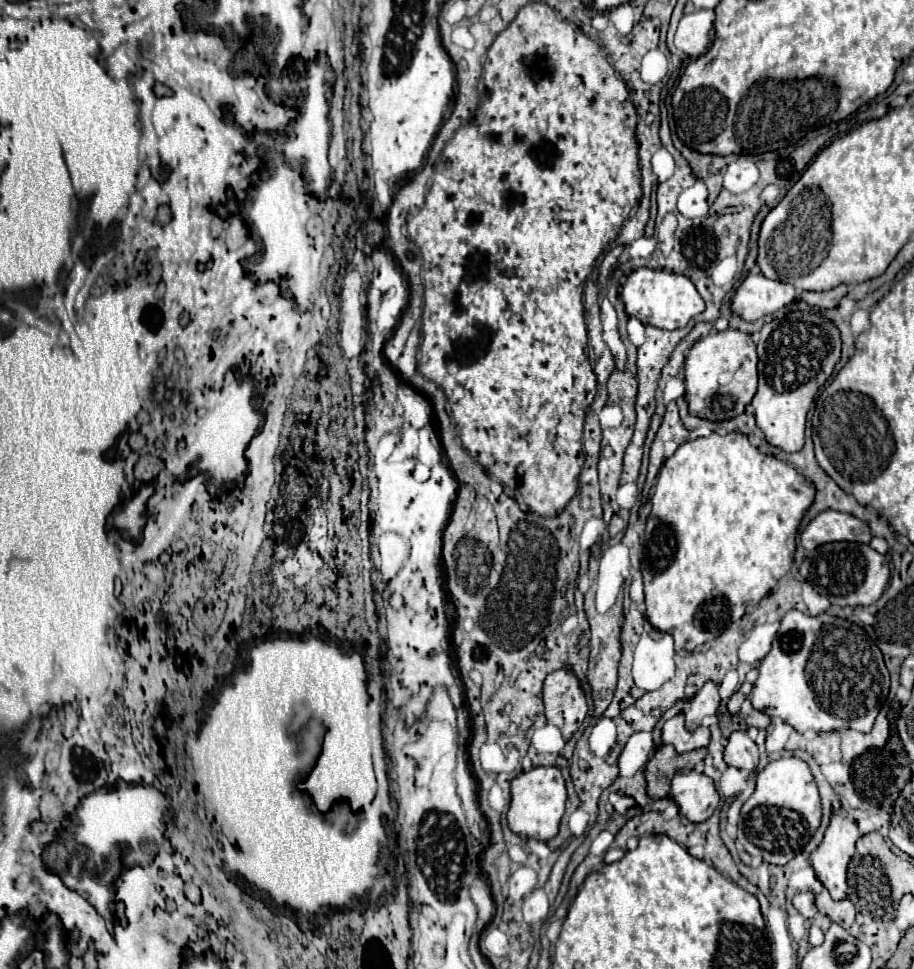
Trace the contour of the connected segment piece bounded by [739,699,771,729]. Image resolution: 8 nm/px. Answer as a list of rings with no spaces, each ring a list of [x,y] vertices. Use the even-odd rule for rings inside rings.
[[[745,699],[745,701],[743,701],[739,715],[743,715],[743,717],[745,717],[745,721],[749,723],[749,727],[765,729],[765,727],[769,727],[769,723],[771,723],[771,719],[767,717],[767,713],[757,711],[757,709],[751,705],[751,701],[749,701],[749,699]]]

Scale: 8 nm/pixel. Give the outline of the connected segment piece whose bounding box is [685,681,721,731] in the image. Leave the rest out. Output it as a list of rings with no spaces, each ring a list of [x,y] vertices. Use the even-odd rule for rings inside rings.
[[[707,681],[693,699],[689,699],[689,705],[687,705],[687,711],[685,711],[685,725],[687,729],[695,729],[701,725],[703,717],[707,715],[713,715],[717,713],[717,707],[719,707],[719,685],[715,681]]]

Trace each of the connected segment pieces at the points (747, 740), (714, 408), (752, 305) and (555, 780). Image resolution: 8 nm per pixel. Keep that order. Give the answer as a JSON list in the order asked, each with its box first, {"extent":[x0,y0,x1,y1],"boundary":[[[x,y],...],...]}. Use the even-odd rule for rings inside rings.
[{"extent":[725,731,759,771],"boundary":[[[735,731],[725,747],[725,763],[737,769],[755,771],[759,765],[759,749],[745,731]]]},{"extent":[685,331,757,419],"boundary":[[[715,331],[693,345],[685,359],[685,385],[689,411],[703,419],[731,419],[745,411],[757,391],[757,351],[749,333]],[[747,363],[749,367],[743,367]]]},{"extent":[731,273,795,321],"boundary":[[[751,273],[735,291],[731,309],[747,321],[755,321],[767,313],[777,313],[795,299],[793,285],[771,281],[763,273]]]},{"extent":[507,765,567,841],"boundary":[[[555,765],[533,767],[527,773],[519,773],[511,781],[511,805],[507,811],[507,823],[511,831],[519,835],[549,841],[559,831],[559,821],[565,813],[565,801],[567,801],[567,787],[559,767]]]}]

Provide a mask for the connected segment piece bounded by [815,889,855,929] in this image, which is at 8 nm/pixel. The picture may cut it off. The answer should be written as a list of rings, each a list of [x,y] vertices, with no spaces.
[[[823,889],[821,893],[817,893],[817,909],[819,913],[827,915],[833,923],[843,925],[843,929],[849,929],[855,923],[855,907],[849,899],[843,901],[833,901],[829,891]]]

